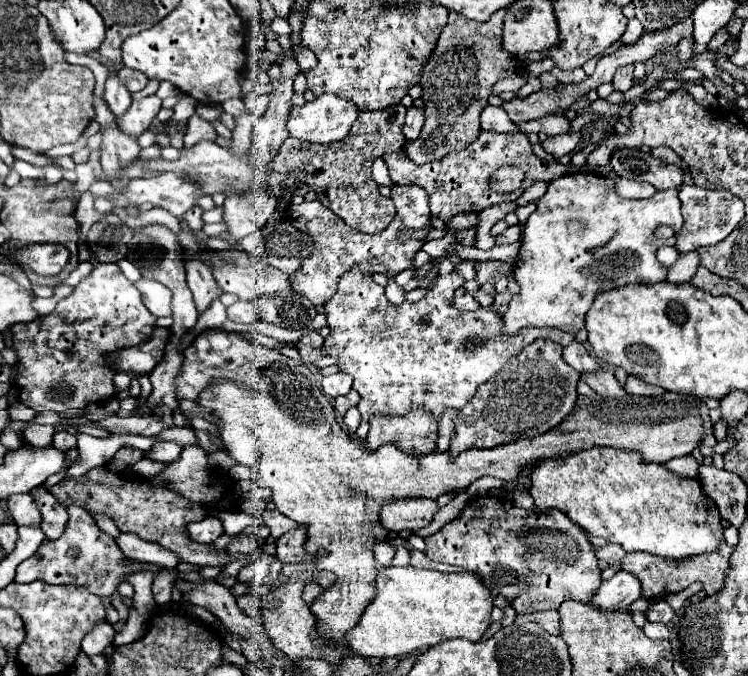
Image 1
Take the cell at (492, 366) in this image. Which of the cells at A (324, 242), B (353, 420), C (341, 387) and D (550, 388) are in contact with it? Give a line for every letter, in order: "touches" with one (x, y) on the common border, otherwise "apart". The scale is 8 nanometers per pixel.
A: touches (347, 271)
B: touches (358, 412)
C: touches (349, 375)
D: touches (508, 360)

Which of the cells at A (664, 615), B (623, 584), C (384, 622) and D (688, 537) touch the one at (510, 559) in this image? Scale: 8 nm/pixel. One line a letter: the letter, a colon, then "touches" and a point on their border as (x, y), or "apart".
A: apart
B: touches (596, 591)
C: touches (480, 579)
D: touches (568, 518)

